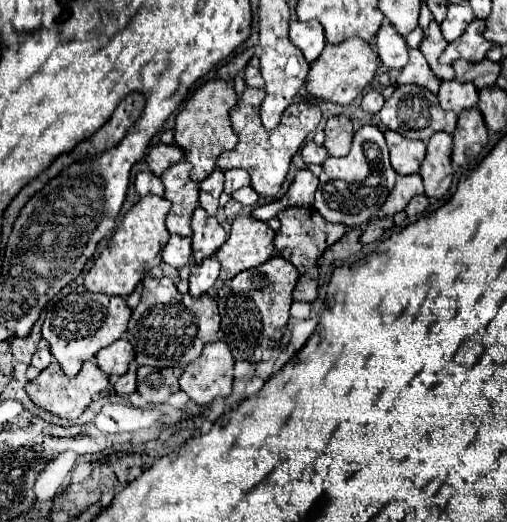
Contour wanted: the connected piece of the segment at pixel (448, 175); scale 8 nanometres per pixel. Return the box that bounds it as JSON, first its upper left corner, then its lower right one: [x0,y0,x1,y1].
[419,133,453,199]

